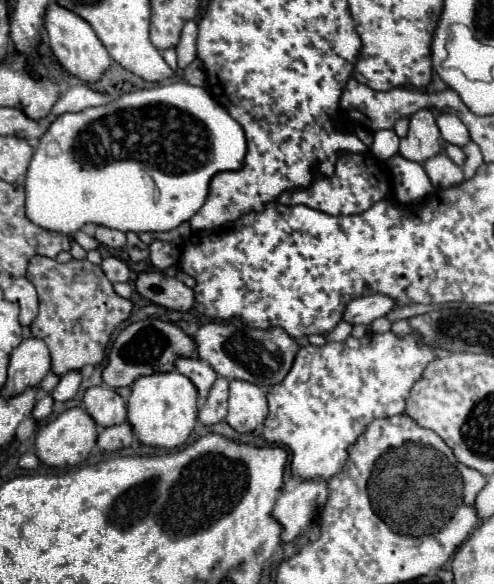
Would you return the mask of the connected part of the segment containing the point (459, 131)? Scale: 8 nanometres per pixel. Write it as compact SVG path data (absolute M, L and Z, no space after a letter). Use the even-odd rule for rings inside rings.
M442 114L436 120L442 140L448 144L456 144L456 146L466 146L470 142L470 132L466 128L466 124L456 116L456 114Z

